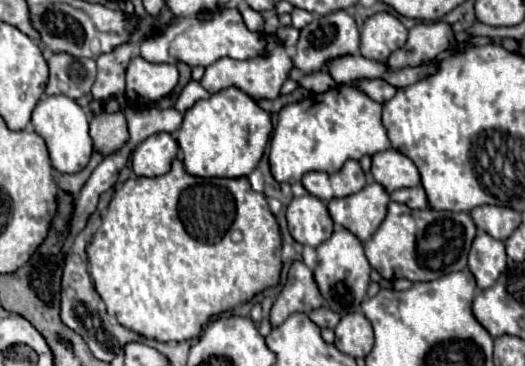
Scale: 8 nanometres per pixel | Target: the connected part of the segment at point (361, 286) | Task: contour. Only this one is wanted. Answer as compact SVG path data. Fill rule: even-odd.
M336 228L334 234L316 248L316 252L318 252L318 266L314 270L314 280L324 298L324 304L340 316L358 312L370 284L370 264L364 256L360 240L346 228Z

